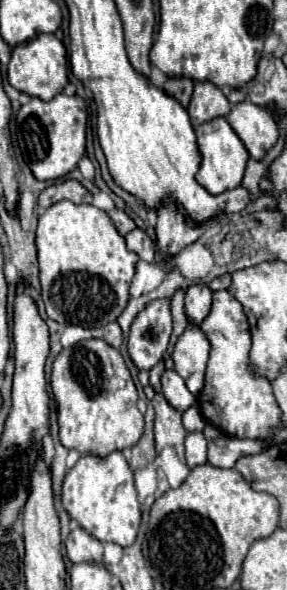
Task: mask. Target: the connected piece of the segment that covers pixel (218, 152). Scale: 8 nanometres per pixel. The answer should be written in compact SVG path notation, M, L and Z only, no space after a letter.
M217 117L213 121L201 123L197 129L197 147L199 147L199 155L201 155L201 165L199 171L195 175L197 183L201 187L205 187L211 195L219 195L227 189L235 189L241 185L247 161L249 161L249 153L243 145L243 141L237 137L237 133L231 129L231 125L227 123L225 117Z

